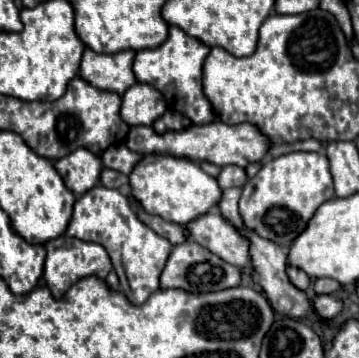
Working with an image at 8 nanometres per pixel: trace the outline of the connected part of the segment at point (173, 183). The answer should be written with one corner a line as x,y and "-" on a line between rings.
160,153
144,155
134,165
128,179
130,179
132,199
138,201
146,213
160,215
166,221
172,221
178,225
186,225
198,215
212,211
222,195
218,181
206,175
198,163
192,163
188,159
170,157
170,155
160,155

